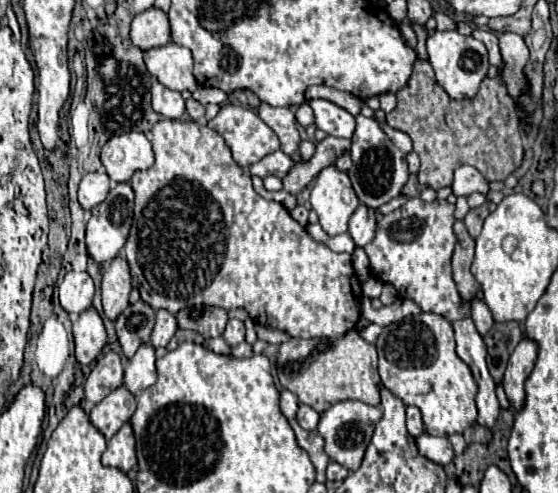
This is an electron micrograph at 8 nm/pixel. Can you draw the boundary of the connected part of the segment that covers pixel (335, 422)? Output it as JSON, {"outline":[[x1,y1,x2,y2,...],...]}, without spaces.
{"outline":[[340,401,340,403,332,405,330,409,326,409,320,415,320,423,316,427,316,431,324,439,326,455,332,461,346,467,348,471,356,471,362,465,366,447,370,443,370,435,374,433,374,427,378,425,380,417,382,417,380,407,372,407,372,405,366,405,362,401]]}

